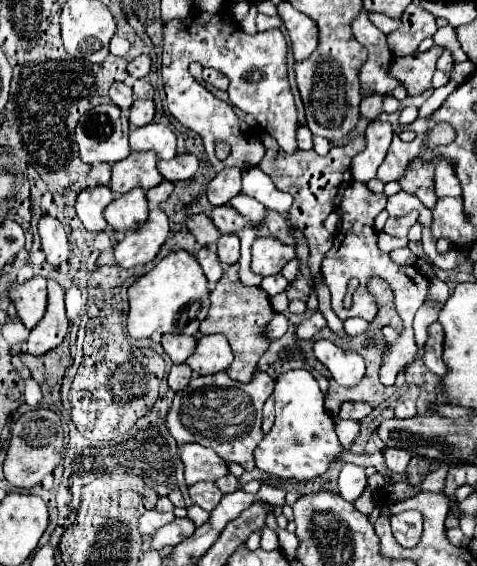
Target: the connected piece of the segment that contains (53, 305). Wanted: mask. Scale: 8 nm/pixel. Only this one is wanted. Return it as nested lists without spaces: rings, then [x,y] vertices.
[[[48,281],[48,309],[44,319],[30,331],[26,341],[26,353],[42,357],[56,349],[68,333],[68,319],[64,311],[64,291],[56,281]]]

